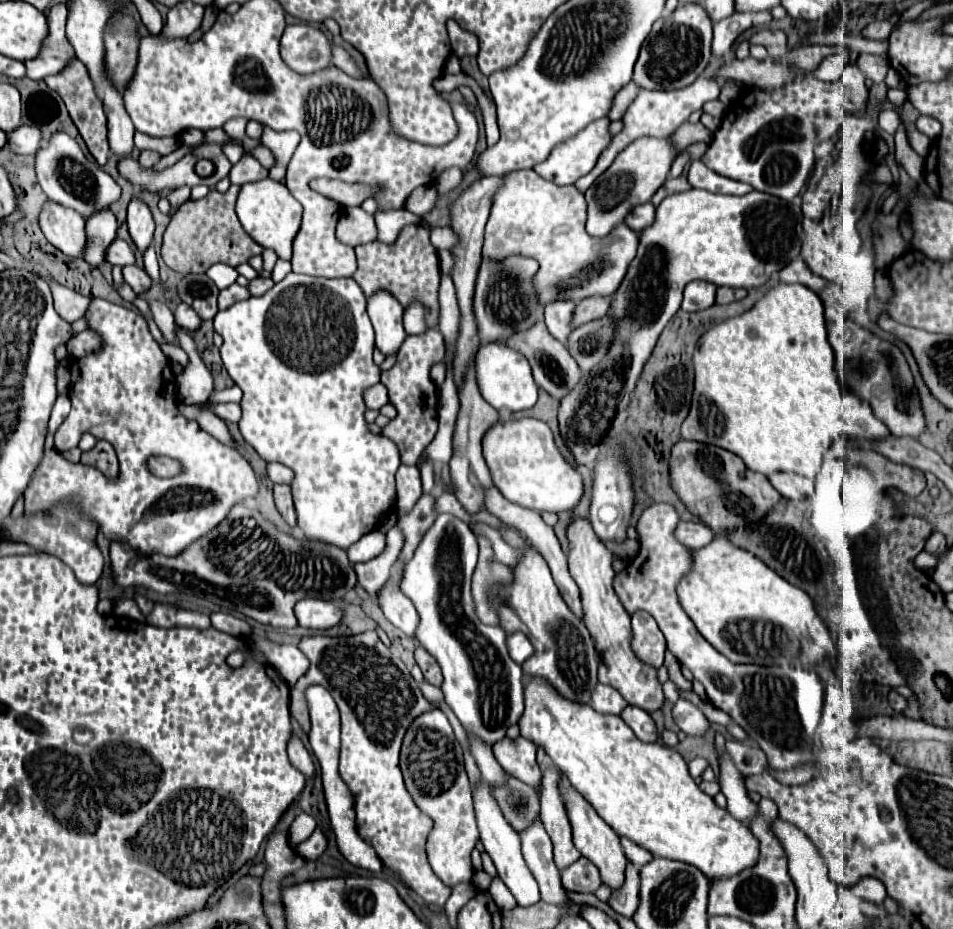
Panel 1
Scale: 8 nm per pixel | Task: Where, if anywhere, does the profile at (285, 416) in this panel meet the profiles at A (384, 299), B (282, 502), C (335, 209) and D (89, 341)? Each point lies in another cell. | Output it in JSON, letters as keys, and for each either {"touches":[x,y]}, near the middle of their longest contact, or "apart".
{"A":{"touches":[371,323]},"B":{"touches":[293,505]},"C":{"touches":[319,276]},"D":"apart"}

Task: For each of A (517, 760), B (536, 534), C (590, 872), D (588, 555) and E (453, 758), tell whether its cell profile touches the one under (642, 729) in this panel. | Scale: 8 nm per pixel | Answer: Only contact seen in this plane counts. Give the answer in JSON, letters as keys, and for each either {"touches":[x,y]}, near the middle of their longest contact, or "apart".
{"A":"apart","B":"apart","C":"apart","D":{"touches":[639,707]},"E":"apart"}

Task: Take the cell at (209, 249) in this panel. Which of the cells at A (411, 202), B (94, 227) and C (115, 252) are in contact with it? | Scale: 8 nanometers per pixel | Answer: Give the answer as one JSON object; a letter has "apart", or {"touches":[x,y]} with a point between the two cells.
{"A":"apart","B":"apart","C":"apart"}

